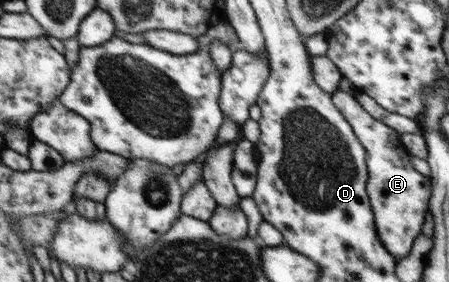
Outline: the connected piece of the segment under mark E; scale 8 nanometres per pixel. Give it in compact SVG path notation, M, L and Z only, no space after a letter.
M338 90L331 94L331 99L367 150L369 177L366 190L375 218L378 239L392 257L397 260L404 258L410 254L416 238L421 234L424 216L429 209L431 178L412 167L409 152L404 148L400 134L368 114L353 94Z

